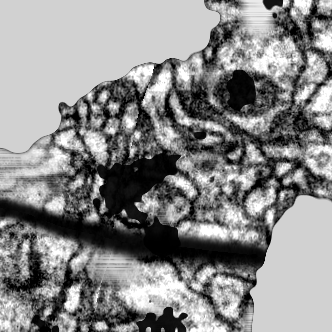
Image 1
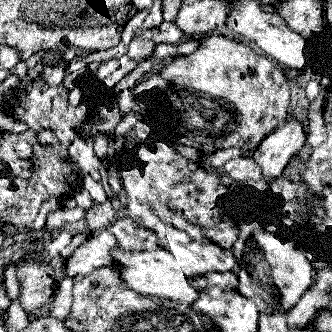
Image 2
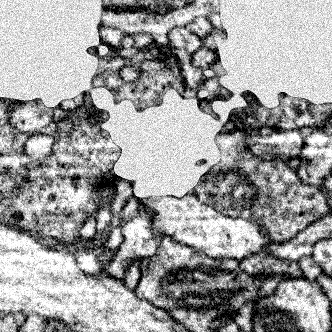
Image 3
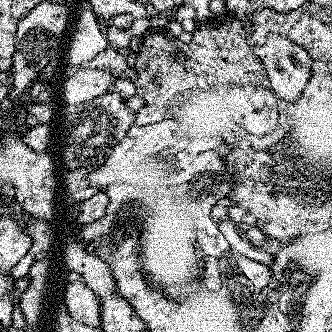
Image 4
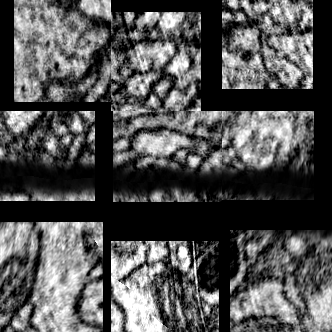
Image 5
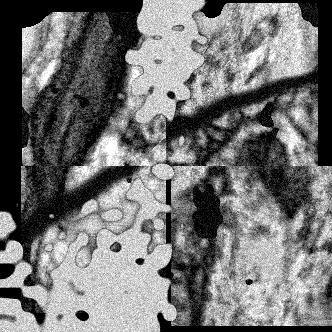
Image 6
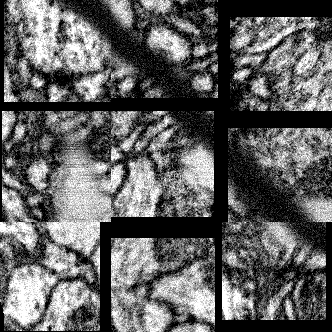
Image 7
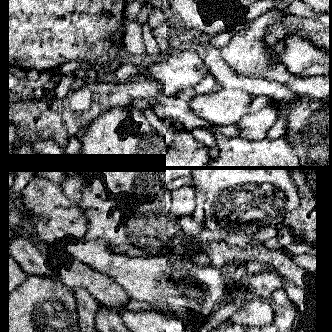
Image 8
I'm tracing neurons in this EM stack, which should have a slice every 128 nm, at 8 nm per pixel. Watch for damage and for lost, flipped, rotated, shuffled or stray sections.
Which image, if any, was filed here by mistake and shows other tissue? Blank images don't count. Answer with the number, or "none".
6

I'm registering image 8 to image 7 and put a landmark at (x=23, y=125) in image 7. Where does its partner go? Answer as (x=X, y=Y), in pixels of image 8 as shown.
(x=15, y=93)

